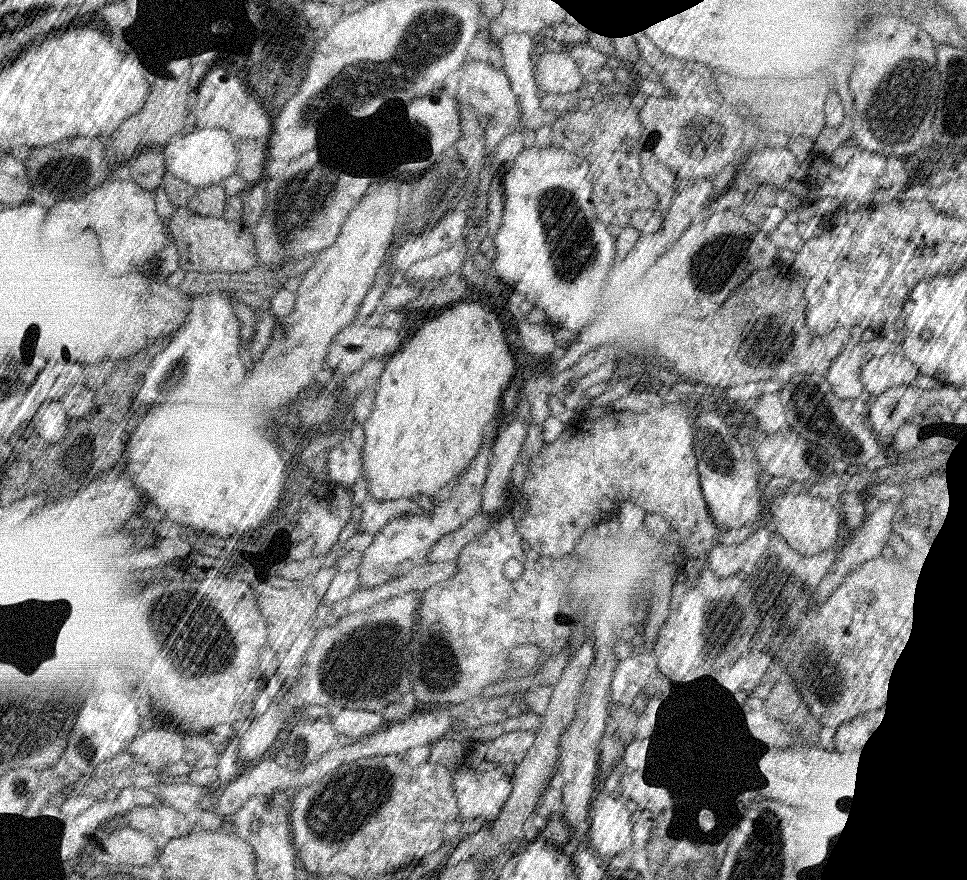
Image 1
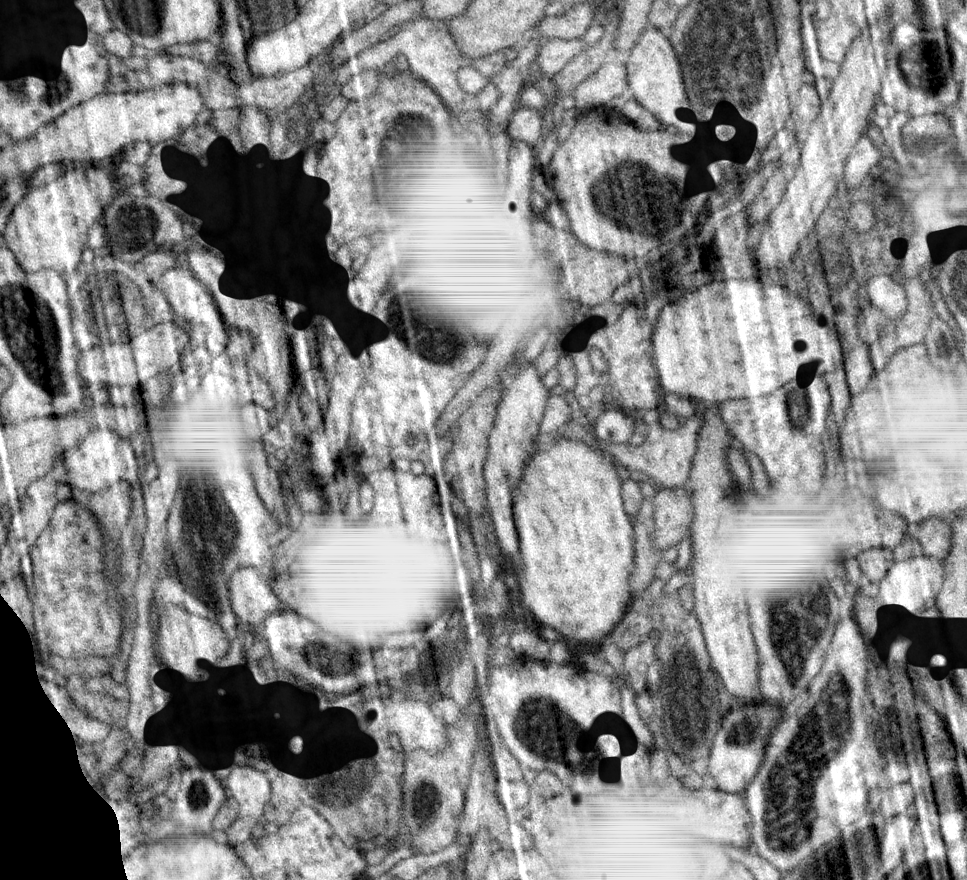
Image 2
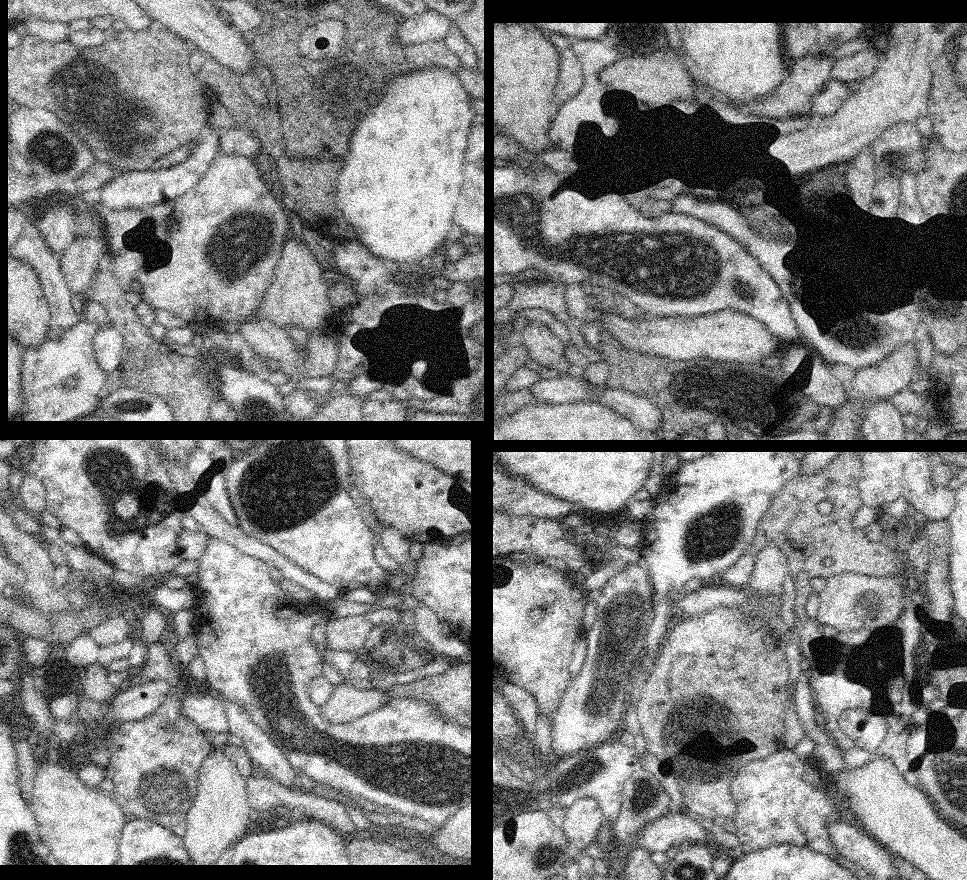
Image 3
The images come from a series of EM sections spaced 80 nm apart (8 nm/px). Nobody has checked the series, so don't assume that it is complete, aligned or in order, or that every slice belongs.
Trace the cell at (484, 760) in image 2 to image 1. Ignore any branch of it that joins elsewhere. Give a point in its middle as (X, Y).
(660, 178)

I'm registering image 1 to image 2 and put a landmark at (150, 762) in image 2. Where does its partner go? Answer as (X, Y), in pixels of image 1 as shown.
(910, 460)

